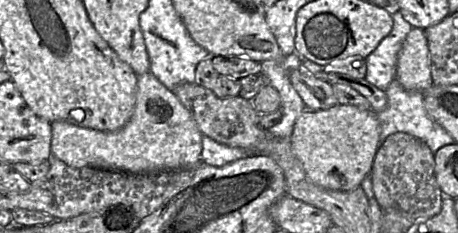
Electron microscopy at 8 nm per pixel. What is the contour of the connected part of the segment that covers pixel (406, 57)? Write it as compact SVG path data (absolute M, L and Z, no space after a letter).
M413 27L398 55L395 78L406 89L425 92L433 85L428 41L422 28Z

